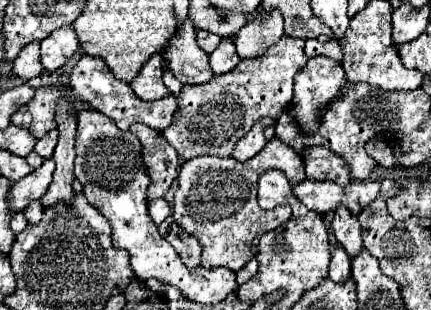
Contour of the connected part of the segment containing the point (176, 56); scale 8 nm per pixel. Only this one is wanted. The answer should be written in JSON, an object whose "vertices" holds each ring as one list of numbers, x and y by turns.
{"vertices":[[186,20,178,34,170,38,164,58,168,60,170,72,182,84,204,84,214,76,208,64,208,54,196,44,196,30,192,20]]}

